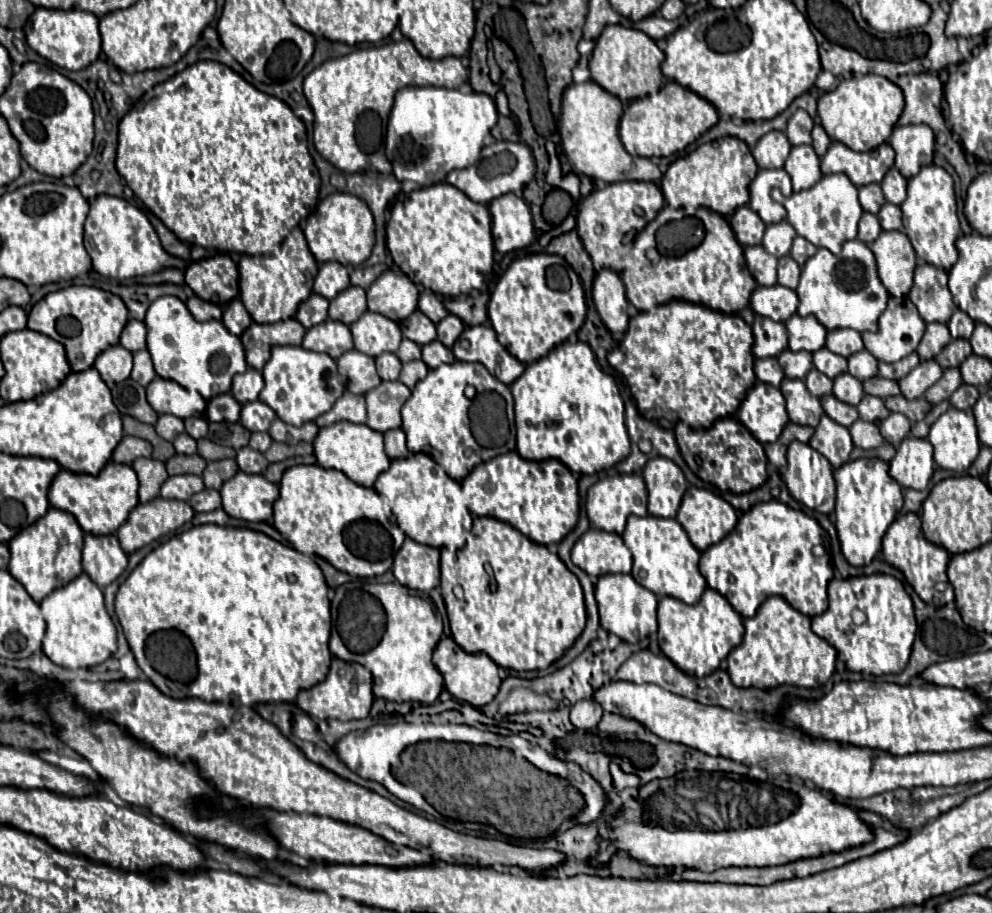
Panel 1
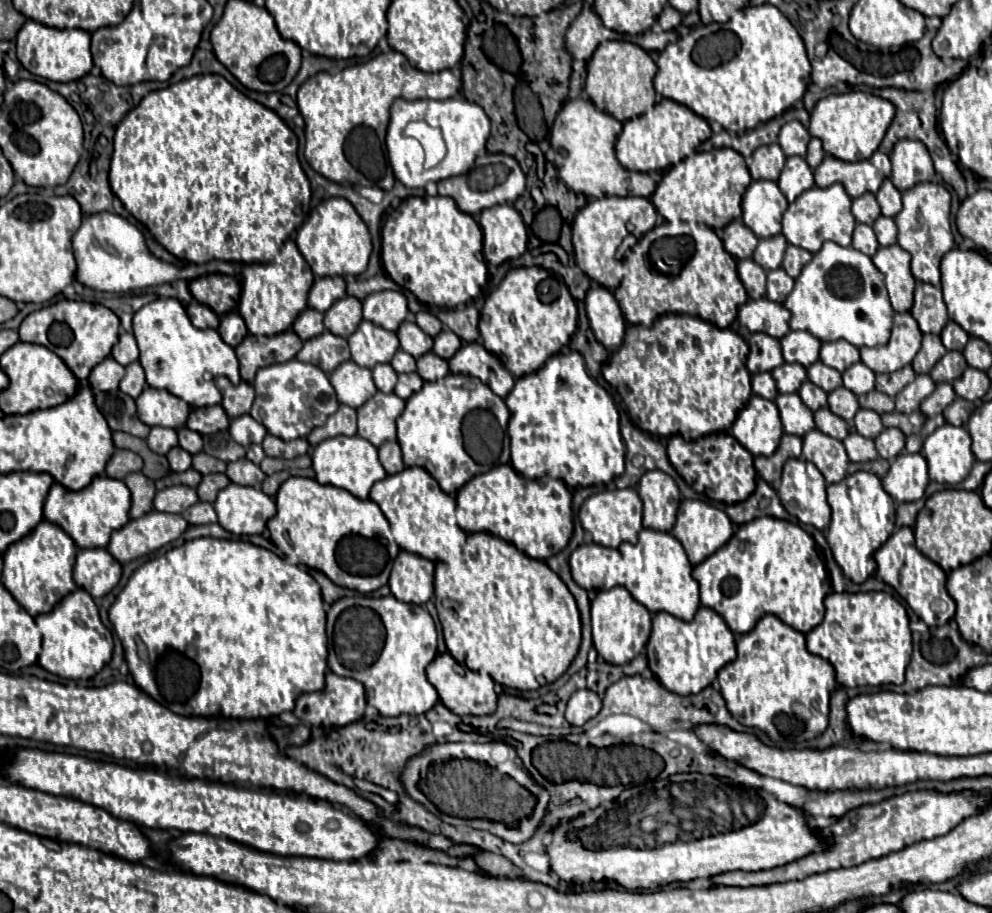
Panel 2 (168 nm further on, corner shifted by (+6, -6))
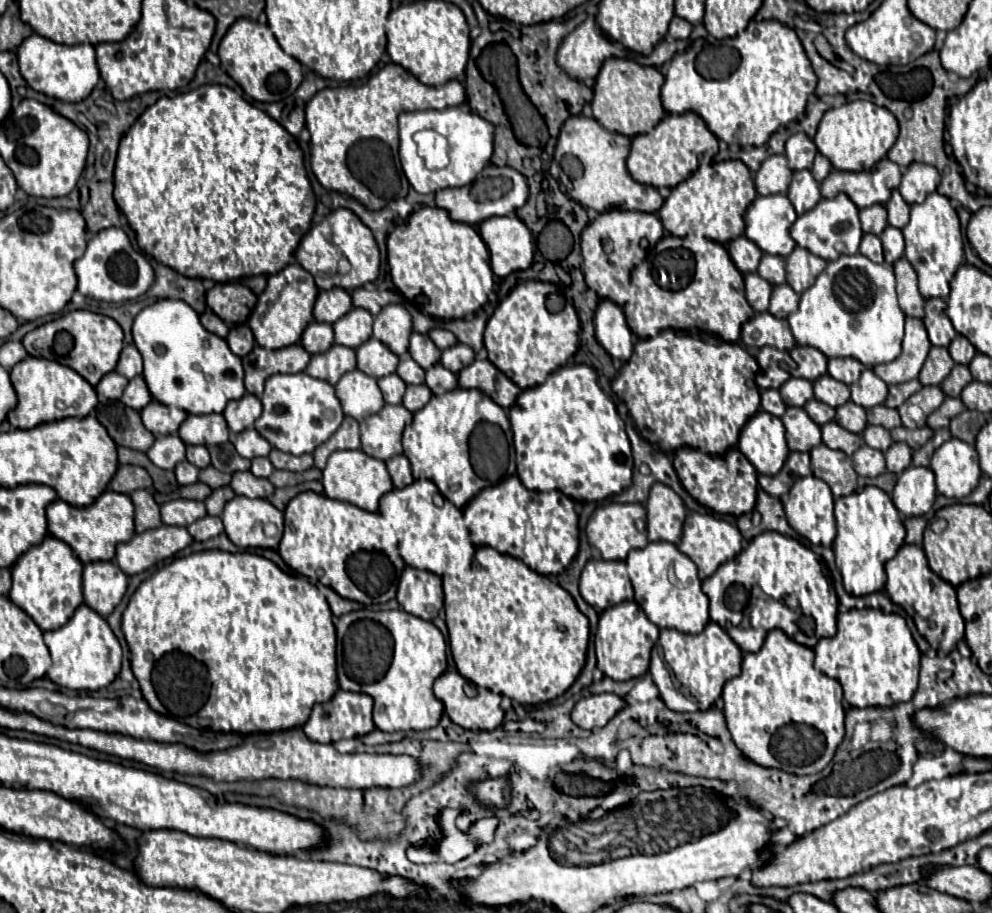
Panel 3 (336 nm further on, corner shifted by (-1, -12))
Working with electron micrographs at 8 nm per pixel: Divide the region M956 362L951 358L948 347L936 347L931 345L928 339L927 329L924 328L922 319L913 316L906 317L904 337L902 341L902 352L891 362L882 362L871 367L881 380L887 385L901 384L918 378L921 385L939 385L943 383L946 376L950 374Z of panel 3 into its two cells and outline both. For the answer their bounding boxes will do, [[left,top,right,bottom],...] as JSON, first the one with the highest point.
[[871,317,931,385],[918,345,956,386]]

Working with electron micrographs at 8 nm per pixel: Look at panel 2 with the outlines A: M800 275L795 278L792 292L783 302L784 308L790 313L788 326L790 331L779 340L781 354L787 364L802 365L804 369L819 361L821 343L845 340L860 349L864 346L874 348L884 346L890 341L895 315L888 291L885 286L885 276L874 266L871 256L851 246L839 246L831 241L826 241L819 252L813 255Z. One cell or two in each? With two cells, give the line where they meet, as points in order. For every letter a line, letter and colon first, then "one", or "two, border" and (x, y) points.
A: two, border (791, 331), (807, 331), (821, 342)

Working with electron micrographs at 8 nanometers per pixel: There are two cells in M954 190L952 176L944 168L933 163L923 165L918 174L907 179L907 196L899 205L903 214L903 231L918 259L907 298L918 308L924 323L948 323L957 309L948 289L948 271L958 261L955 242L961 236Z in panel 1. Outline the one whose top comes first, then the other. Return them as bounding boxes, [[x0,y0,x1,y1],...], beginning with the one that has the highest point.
[[900,164,961,271],[907,260,957,323]]

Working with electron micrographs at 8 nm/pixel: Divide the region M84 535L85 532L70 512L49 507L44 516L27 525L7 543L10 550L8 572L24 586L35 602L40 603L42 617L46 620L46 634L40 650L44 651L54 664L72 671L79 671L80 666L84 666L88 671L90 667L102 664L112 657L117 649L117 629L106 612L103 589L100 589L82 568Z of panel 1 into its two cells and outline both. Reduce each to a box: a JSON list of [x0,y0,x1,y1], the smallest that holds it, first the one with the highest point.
[[8,507,85,603],[40,571,117,671]]

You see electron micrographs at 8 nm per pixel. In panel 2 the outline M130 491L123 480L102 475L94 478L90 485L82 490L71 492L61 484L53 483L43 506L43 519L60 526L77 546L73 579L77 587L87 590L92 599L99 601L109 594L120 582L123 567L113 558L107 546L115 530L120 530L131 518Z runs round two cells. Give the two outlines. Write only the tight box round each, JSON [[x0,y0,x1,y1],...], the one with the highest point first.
[[43,475,131,549],[73,548,122,601]]

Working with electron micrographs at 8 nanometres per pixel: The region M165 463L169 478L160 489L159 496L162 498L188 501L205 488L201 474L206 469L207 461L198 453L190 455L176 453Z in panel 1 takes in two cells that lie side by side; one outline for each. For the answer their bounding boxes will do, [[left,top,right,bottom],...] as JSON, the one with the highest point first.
[[165,453,207,476],[159,474,205,501]]

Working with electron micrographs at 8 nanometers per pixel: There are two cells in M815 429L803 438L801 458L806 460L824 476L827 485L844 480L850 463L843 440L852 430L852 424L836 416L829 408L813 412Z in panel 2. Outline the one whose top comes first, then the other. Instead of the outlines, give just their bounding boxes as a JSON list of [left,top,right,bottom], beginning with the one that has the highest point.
[[813,408,852,441],[801,429,850,485]]

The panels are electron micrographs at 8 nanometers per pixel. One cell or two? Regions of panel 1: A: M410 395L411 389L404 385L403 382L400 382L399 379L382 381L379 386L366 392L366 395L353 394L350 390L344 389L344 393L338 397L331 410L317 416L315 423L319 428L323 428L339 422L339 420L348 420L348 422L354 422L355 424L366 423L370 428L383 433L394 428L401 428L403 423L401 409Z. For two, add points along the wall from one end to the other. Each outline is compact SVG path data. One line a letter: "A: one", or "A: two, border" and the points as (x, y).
A: two, border (365, 395), (366, 409), (365, 422)

